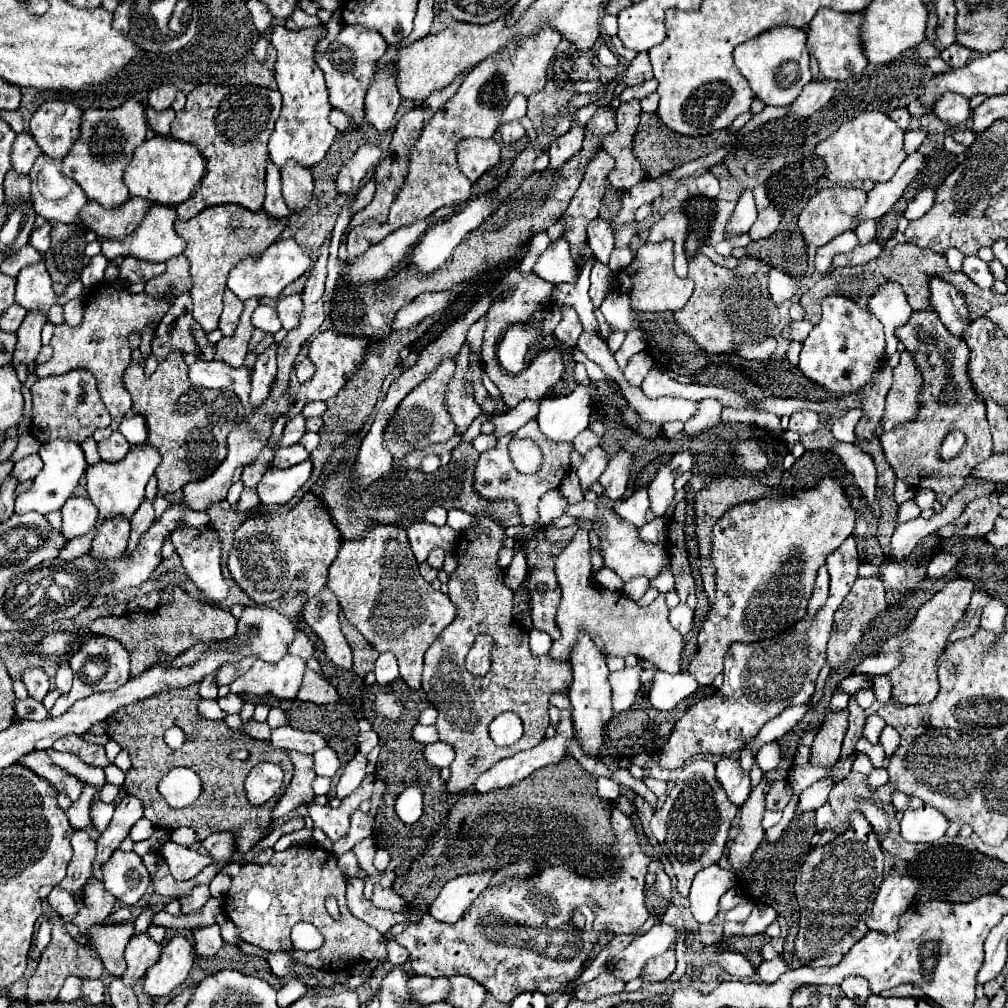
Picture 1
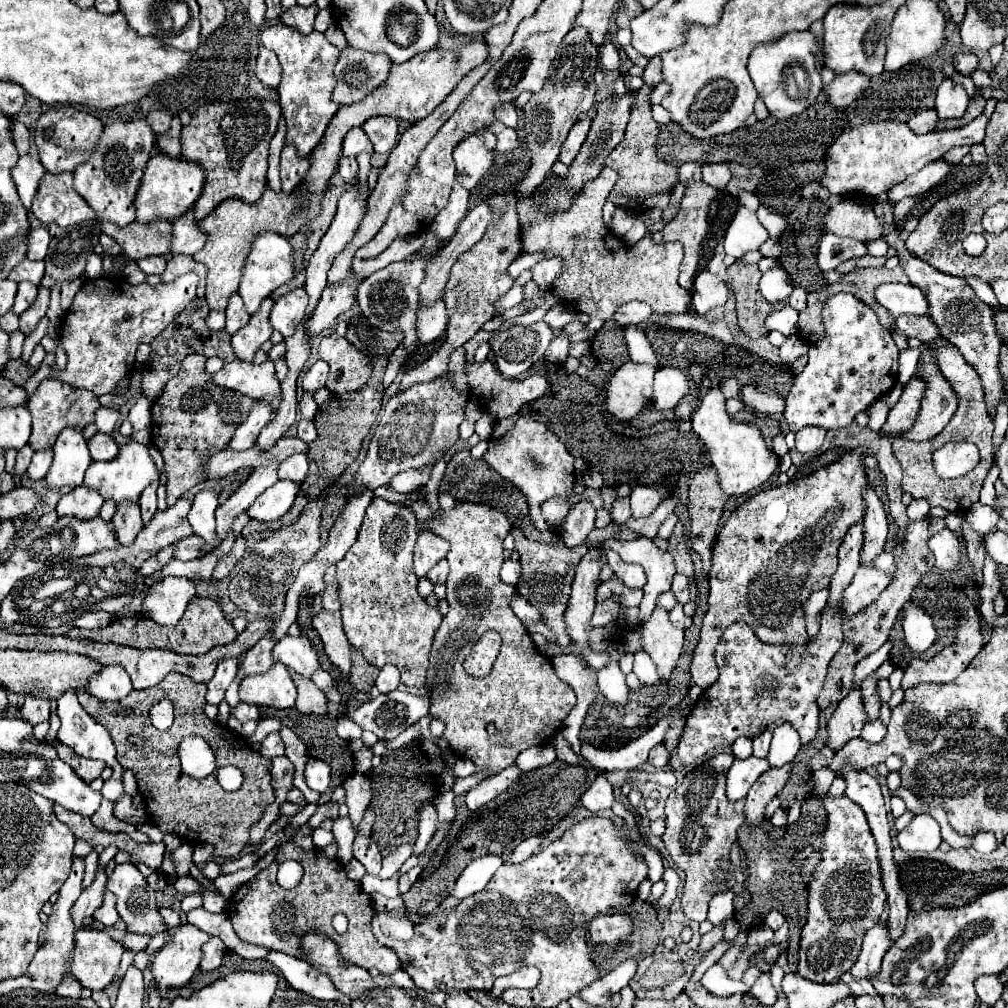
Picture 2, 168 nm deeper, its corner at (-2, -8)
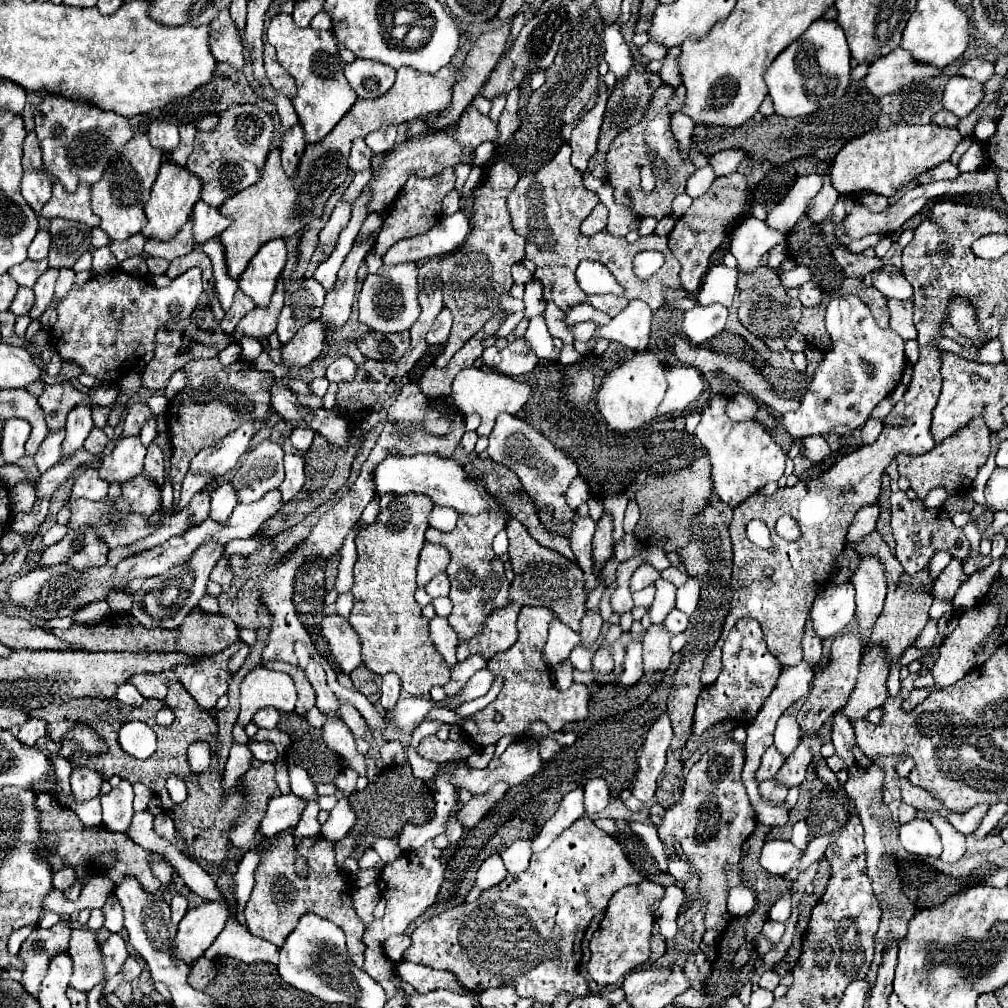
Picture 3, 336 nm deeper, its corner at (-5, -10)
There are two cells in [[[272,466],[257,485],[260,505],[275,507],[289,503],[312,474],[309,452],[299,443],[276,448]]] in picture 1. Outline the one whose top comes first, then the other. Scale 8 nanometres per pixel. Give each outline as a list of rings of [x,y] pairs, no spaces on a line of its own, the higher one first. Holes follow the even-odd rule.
[[[299,443],[290,445],[289,447],[276,448],[274,455],[275,458],[273,459],[272,466],[278,469],[287,469],[299,463],[304,463],[304,461],[309,460],[310,456],[305,447]]]
[[[310,460],[299,463],[287,469],[268,467],[263,478],[257,485],[260,505],[275,507],[289,503],[302,485],[308,481],[312,474],[313,464]]]

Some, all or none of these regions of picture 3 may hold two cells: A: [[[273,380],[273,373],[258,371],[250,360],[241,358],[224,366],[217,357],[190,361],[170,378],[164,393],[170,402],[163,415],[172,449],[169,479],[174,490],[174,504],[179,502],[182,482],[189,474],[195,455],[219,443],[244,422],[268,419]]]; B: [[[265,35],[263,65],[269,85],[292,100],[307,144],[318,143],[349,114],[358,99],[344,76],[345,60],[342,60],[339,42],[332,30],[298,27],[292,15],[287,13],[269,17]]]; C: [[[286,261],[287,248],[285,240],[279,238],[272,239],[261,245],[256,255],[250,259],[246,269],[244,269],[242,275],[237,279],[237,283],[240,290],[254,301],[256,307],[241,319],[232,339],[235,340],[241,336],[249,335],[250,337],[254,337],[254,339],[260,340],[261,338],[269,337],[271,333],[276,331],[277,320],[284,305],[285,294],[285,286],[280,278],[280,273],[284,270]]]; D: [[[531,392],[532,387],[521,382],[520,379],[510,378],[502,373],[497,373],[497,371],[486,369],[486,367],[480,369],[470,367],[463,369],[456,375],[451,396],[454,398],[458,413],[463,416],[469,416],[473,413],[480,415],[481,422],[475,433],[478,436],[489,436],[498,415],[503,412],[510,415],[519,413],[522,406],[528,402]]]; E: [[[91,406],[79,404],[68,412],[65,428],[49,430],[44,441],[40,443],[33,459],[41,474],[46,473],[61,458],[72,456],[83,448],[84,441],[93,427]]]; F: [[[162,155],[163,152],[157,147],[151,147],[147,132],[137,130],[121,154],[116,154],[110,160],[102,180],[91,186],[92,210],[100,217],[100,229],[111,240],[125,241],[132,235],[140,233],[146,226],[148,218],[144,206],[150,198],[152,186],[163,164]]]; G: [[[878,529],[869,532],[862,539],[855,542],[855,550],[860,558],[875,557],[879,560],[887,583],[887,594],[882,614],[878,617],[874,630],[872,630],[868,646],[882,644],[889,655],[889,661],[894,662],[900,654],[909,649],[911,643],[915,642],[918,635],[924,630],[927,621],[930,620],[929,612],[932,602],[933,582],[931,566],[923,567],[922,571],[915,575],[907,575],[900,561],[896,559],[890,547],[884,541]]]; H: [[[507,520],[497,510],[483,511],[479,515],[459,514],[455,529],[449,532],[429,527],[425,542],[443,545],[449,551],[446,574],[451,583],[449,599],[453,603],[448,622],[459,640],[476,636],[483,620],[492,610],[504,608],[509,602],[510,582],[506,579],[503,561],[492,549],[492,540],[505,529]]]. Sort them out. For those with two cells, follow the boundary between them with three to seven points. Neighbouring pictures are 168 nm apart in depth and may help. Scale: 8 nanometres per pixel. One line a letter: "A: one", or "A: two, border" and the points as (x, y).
A: two, border (185, 367), (185, 386), (171, 401)
B: two, border (266, 42), (275, 51), (277, 62), (295, 80), (296, 94), (292, 99)
C: two, border (279, 277), (267, 304), (265, 306), (256, 306)
D: one
E: two, border (65, 428), (61, 444), (61, 454), (63, 457)
F: one
G: one
H: one

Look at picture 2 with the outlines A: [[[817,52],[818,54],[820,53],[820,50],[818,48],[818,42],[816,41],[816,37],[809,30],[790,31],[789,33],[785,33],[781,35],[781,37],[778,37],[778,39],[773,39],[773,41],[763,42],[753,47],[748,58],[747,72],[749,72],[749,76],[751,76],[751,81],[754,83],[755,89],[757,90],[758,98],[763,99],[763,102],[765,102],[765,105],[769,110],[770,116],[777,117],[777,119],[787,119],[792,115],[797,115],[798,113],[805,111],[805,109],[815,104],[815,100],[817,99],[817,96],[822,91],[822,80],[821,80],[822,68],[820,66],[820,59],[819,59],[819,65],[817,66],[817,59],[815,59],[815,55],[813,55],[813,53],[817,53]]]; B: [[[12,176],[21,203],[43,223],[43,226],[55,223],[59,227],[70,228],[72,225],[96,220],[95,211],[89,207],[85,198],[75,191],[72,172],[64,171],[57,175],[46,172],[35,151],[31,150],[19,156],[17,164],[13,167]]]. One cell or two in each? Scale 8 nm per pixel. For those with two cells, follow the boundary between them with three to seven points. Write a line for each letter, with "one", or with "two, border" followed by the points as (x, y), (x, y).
A: one
B: two, border (45, 171), (39, 179), (37, 190), (29, 207), (30, 209)

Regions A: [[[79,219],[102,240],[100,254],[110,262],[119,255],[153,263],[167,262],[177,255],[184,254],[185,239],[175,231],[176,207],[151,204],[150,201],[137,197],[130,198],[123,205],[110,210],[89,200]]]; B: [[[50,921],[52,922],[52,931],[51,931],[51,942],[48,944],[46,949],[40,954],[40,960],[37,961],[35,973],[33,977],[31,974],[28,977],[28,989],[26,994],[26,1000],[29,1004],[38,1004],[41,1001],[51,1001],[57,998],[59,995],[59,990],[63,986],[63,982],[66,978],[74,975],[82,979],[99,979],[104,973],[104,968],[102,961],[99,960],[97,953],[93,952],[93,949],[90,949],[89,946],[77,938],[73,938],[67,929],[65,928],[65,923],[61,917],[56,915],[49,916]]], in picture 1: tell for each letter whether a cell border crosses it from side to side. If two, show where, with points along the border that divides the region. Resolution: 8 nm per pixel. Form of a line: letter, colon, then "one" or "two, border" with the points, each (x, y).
A: two, border (152, 204), (140, 224), (131, 233), (120, 239), (101, 239)
B: one

